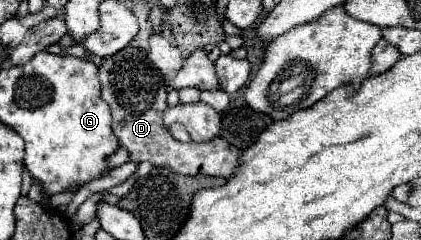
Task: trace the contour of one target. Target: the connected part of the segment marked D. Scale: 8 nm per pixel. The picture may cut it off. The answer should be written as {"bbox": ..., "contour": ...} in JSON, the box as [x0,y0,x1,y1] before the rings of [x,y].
{"bbox":[98,45,240,177],"contour":[[[128,45],[116,55],[102,59],[98,69],[102,83],[102,99],[110,105],[112,111],[112,131],[118,137],[120,147],[128,149],[130,161],[142,163],[148,161],[154,167],[166,167],[180,175],[216,175],[230,177],[238,161],[240,149],[216,137],[204,143],[180,143],[162,123],[162,113],[166,109],[166,83],[162,73],[152,65],[146,51]]]}

